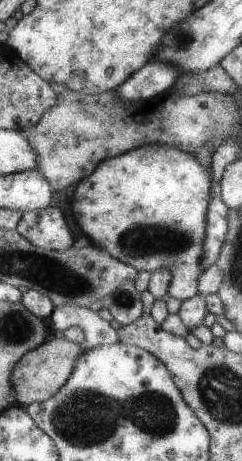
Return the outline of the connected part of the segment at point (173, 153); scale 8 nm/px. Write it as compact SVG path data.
M153 143L107 159L91 176L77 184L71 210L82 229L100 251L140 271L154 273L163 267L171 269L173 278L169 297L186 301L200 294L202 244L208 225L212 185L212 166L204 165L194 154L177 147Z

